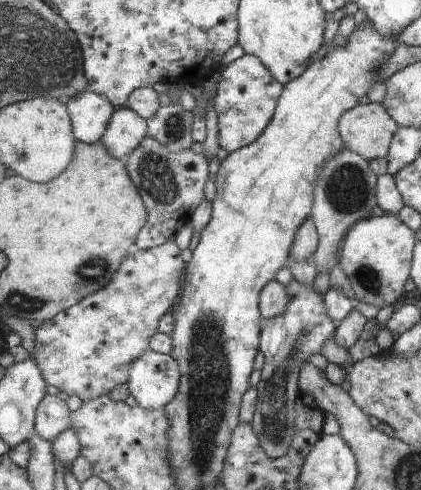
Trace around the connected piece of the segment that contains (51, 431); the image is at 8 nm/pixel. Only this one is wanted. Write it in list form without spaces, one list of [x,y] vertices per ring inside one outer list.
[[[48,395],[39,408],[37,431],[42,438],[54,443],[58,437],[72,427],[72,411],[66,400],[59,396]]]

